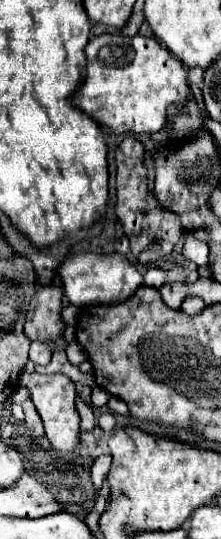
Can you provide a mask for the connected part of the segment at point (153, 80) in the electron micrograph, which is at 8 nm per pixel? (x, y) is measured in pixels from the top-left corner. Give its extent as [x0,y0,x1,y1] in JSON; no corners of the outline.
[73,34,189,134]

